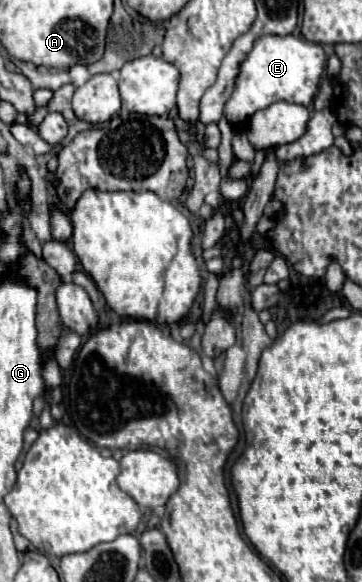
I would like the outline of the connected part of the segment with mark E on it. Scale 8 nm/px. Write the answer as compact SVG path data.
M295 34L259 36L251 52L245 56L245 60L239 66L233 94L225 104L227 120L231 122L231 126L243 124L253 112L277 100L287 100L303 106L311 104L317 94L325 62L327 62L327 56L321 44L309 42L303 36L295 36Z

